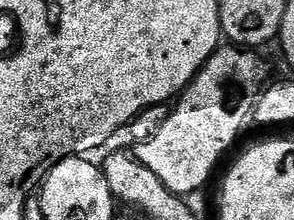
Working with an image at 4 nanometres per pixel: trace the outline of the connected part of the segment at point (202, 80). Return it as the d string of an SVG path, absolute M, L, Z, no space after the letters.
M244 47L235 48L217 49L210 60L200 68L196 78L175 98L168 121L162 123L162 127L158 127L158 131L154 131L150 139L135 142L134 152L138 163L142 163L142 167L150 167L150 171L154 171L154 175L158 175L158 179L162 179L166 187L170 187L170 191L181 195L196 193L211 179L216 164L227 155L228 148L239 139L244 124L253 116L256 98L269 84L267 63L258 54L248 53L256 51L249 51Z

